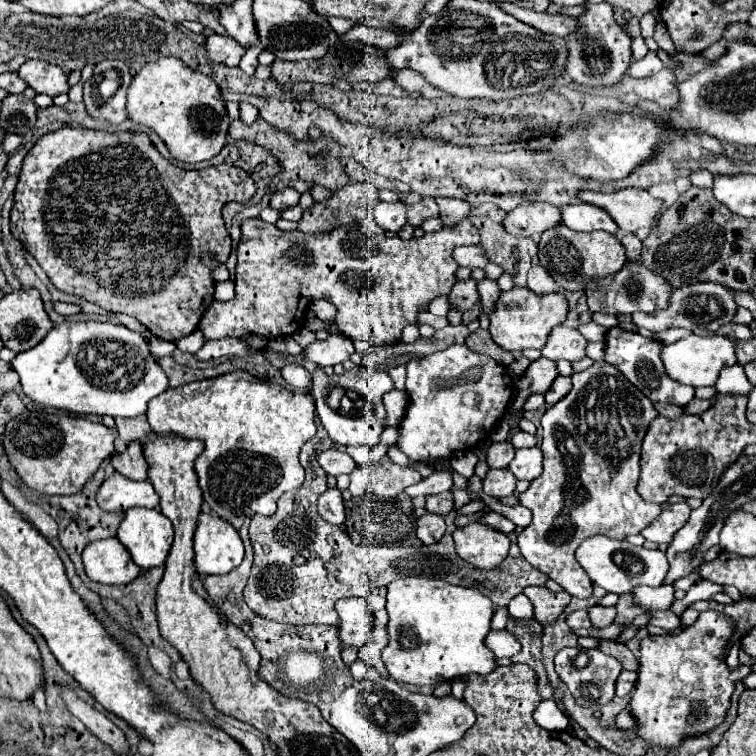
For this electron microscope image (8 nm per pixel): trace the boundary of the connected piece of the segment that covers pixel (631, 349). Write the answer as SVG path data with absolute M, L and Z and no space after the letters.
M611 328L605 336L605 362L613 364L633 386L637 386L649 400L653 402L667 402L675 406L685 406L687 402L693 400L695 390L691 386L677 384L671 380L663 368L663 362L659 360L663 344L655 338L645 338L639 332L627 332L617 328Z

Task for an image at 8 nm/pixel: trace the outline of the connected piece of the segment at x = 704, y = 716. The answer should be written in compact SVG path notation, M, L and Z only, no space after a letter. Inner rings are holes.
M707 610L693 626L675 636L648 635L641 640L637 686L629 706L639 724L637 732L645 742L673 748L683 736L709 732L723 722L735 682L753 672L751 666L739 666L731 672L721 660L727 636L733 634L731 628L729 616ZM649 660L651 666L647 666Z

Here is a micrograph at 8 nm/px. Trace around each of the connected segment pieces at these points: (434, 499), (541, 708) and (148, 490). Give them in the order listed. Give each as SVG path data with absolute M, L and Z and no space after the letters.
M453 492L427 496L425 508L427 508L427 512L433 512L433 514L441 514L441 516L449 514L453 510Z
M543 700L537 708L535 708L535 720L541 728L549 730L549 732L561 732L569 726L565 714L557 708L557 704L553 700Z
M115 472L99 488L97 502L103 510L119 510L119 512L125 512L127 508L133 506L159 508L159 494L153 490L153 484L149 480L135 482Z

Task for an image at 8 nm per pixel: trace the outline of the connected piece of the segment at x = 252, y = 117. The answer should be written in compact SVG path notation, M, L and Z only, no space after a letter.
M241 102L239 104L240 109L240 119L244 124L252 124L258 117L258 110L251 104L246 102Z

